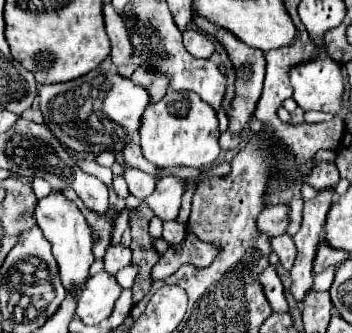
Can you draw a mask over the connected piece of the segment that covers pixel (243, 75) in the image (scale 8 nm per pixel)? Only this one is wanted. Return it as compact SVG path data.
M195 18L195 24L217 38L217 42L227 50L227 56L229 60L233 62L233 68L235 68L235 98L231 102L231 108L229 108L229 128L225 134L221 134L221 148L223 150L233 150L239 146L241 142L241 134L245 130L245 126L249 124L249 120L253 118L253 112L257 108L257 102L261 98L261 90L263 90L263 78L265 78L265 56L261 50L255 50L251 46L245 46L243 42L239 42L239 38L235 38L229 30L221 30L219 26L207 22L205 18Z

